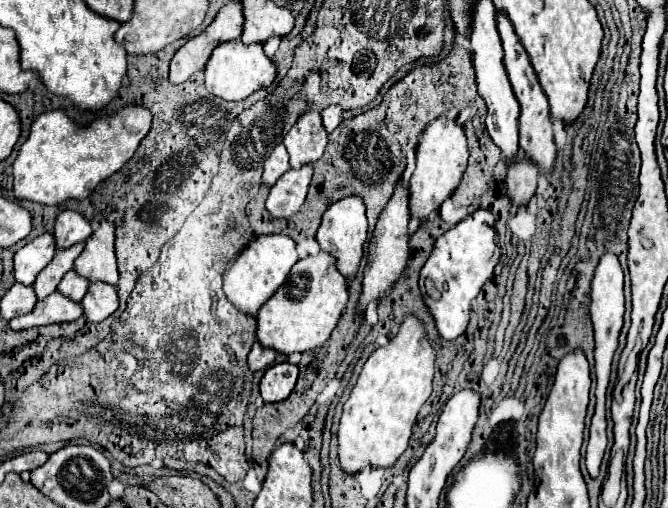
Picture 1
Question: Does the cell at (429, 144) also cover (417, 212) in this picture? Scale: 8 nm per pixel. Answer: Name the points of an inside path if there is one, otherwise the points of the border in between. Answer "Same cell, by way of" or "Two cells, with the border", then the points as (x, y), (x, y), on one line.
Same cell, by way of (422, 204)

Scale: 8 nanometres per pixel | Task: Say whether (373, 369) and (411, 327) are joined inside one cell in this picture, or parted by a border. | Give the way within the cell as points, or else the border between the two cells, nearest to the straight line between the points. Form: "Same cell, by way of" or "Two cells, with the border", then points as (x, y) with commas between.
Same cell, by way of (396, 351)

